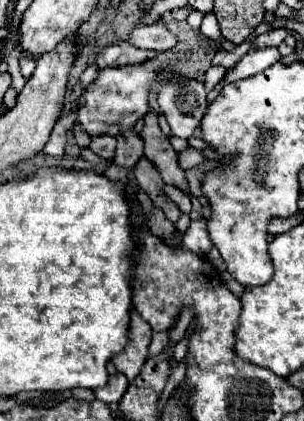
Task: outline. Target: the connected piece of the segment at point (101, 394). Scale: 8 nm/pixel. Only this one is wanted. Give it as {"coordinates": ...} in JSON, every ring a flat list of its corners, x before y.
{"coordinates":[[115,374,115,376,109,378,107,386,97,388,97,390,93,390,93,392,95,392,97,400,107,402,107,404,117,404,117,402,123,398,127,386,129,386,129,380,127,380,123,374]]}

